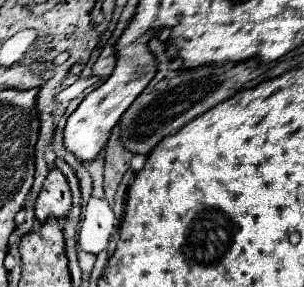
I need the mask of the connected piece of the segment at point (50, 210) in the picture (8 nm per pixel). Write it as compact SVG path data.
M51 169L43 189L35 203L35 215L41 223L47 221L47 217L65 219L71 209L71 189L65 179L65 175L59 169Z

